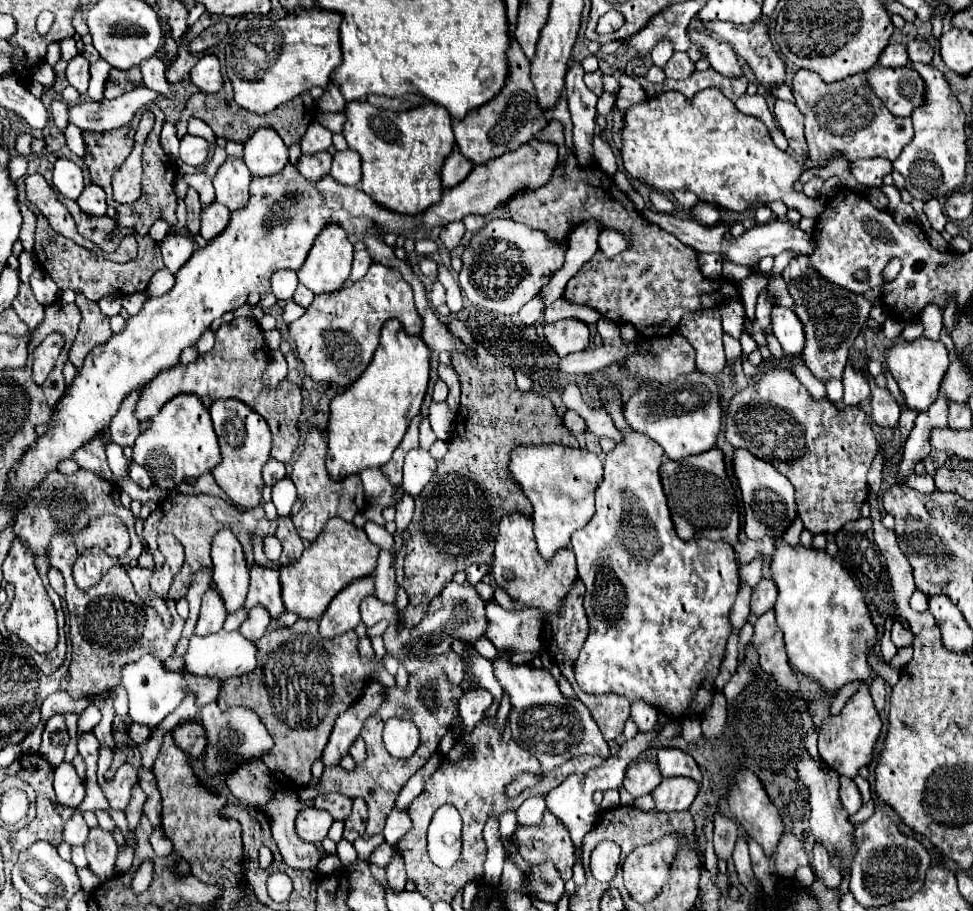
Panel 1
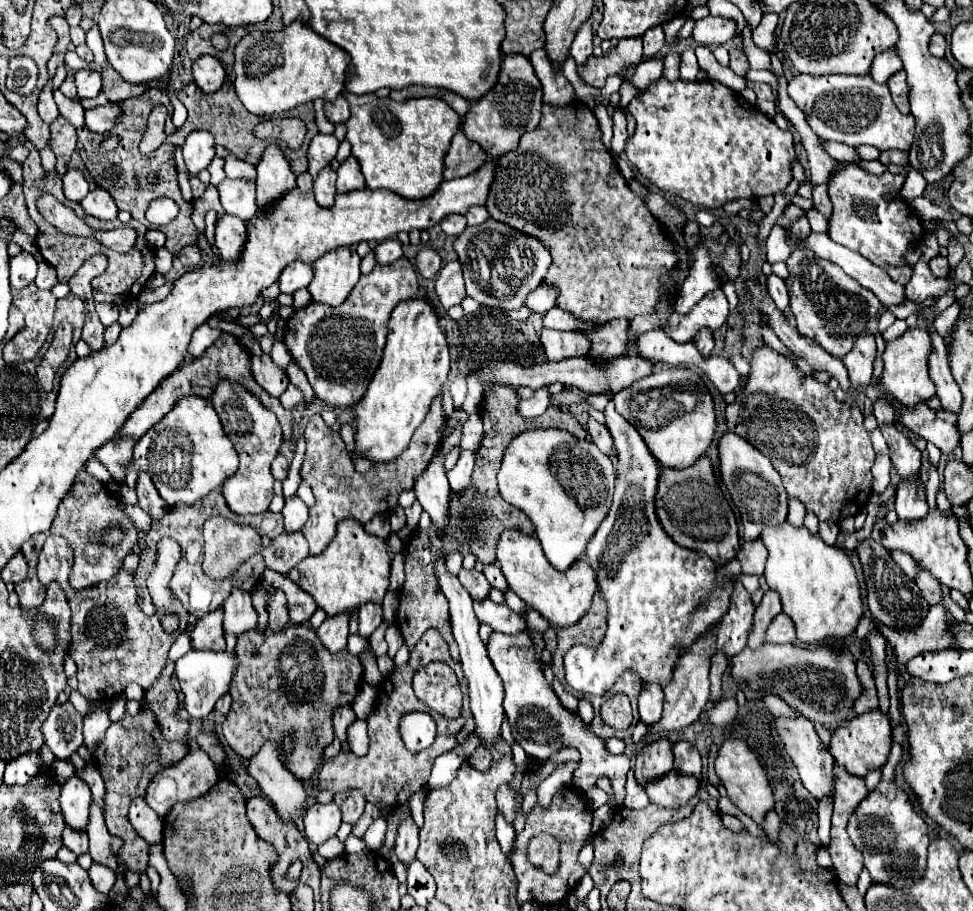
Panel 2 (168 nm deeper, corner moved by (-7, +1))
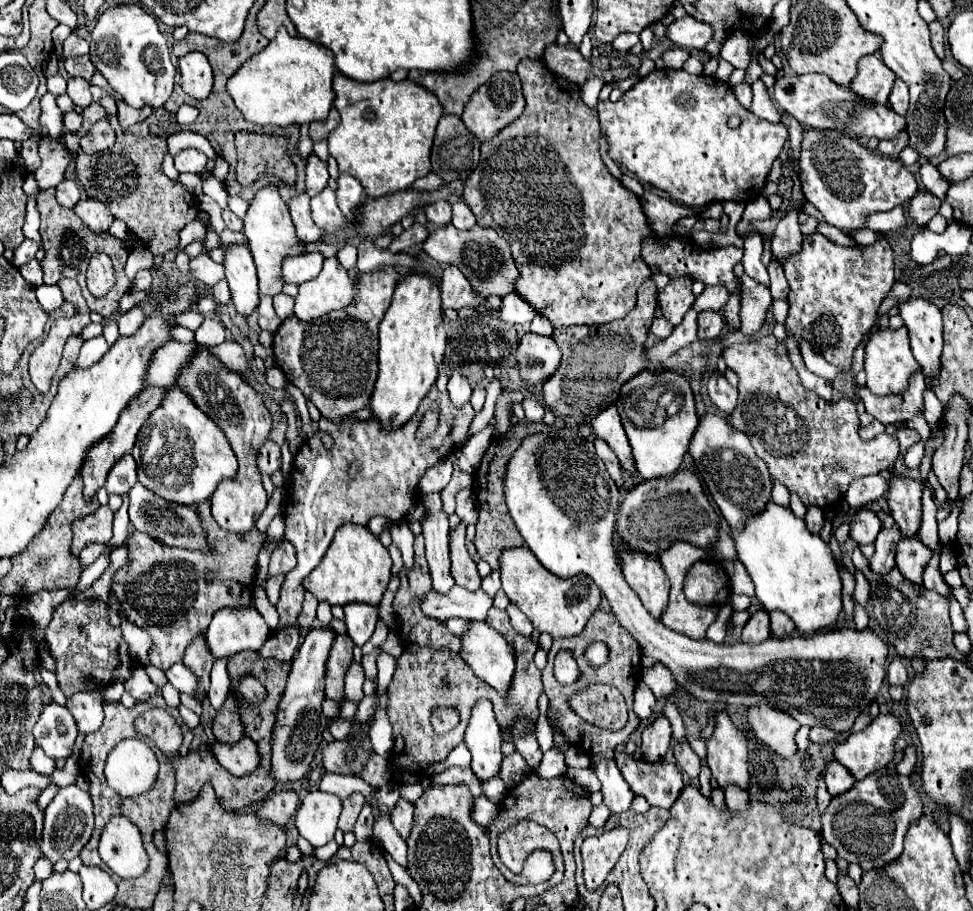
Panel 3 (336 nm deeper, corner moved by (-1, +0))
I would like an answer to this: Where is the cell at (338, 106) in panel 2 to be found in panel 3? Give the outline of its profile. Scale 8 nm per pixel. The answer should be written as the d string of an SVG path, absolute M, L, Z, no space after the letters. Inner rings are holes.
M331 108L329 118L323 124L309 124L309 136L313 142L325 140L329 136L329 132L339 124L339 112L335 108Z

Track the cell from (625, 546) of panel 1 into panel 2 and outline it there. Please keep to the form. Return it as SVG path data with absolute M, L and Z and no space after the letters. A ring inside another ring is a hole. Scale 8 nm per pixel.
M609 401L605 407L605 419L617 449L617 479L611 509L595 531L593 539L589 539L585 557L597 575L599 591L607 601L607 631L597 647L575 645L565 655L565 679L569 681L569 685L581 695L597 697L607 695L625 671L635 671L643 683L653 683L659 687L669 685L679 659L691 651L691 645L699 637L703 637L711 627L721 621L731 605L733 593L733 579L725 579L723 585L717 585L717 563L713 563L707 555L677 545L665 533L655 507L661 465L653 457L641 435L637 435L637 429L633 429L631 423L625 423L625 419L617 415L613 401Z

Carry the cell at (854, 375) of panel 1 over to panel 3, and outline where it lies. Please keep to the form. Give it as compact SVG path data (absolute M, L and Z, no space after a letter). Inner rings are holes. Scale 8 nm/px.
M813 232L803 236L801 250L783 260L781 266L789 282L787 332L795 338L797 346L801 342L825 344L821 348L823 358L839 370L847 370L855 348L879 316L881 300L895 282L891 244L881 238L873 246L851 248L831 242L821 232Z

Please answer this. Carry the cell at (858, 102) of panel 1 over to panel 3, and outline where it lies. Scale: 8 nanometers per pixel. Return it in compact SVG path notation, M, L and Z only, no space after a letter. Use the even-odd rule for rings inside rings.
M823 74L783 76L775 82L773 96L785 112L793 114L803 126L809 128L839 128L865 140L871 136L877 136L879 140L893 138L899 130L905 128L905 118L887 108L871 108L863 104L863 100L855 100L849 88L835 84L829 76Z

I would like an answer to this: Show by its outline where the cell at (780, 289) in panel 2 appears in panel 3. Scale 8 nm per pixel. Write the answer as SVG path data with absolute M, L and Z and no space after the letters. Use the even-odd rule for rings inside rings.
M759 232L747 234L743 240L743 260L741 260L741 264L745 266L745 274L769 286L767 268L761 264L761 254L763 254L763 236Z

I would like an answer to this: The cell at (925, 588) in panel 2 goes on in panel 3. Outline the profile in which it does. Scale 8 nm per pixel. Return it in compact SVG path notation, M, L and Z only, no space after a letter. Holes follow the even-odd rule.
M917 536L911 540L899 540L895 560L897 560L897 568L907 580L911 580L913 584L921 584L923 582L921 574L925 564L931 560L931 550L923 546Z

